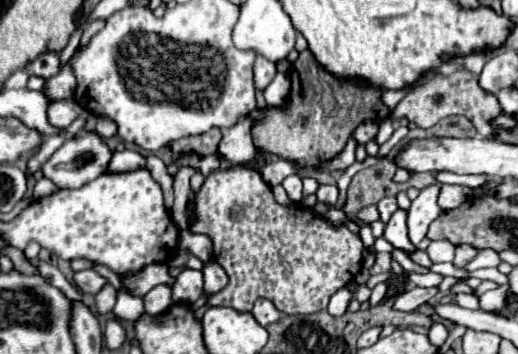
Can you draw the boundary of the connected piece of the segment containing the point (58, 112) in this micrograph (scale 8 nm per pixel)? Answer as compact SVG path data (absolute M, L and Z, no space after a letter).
M74 98L68 100L56 100L48 106L48 122L54 128L68 128L72 124L72 120L82 112L84 108L80 108L80 104L76 104Z

